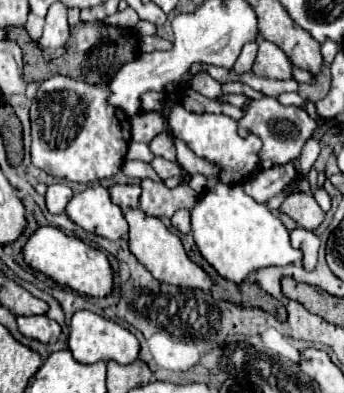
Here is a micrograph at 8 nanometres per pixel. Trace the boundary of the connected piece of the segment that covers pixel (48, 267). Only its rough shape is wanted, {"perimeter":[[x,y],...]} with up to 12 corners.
{"perimeter":[[55,226],[31,234],[31,268],[79,294],[113,292],[107,254]]}

